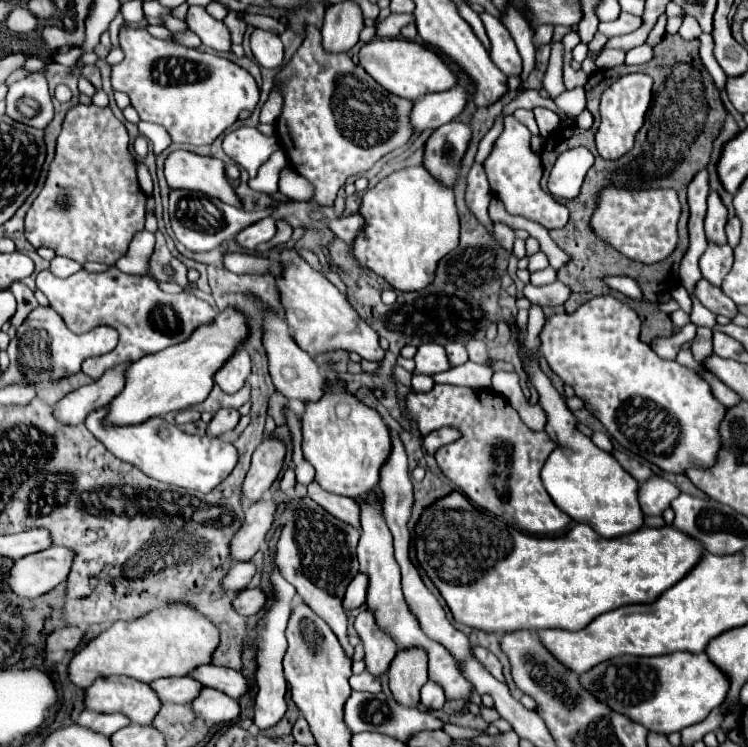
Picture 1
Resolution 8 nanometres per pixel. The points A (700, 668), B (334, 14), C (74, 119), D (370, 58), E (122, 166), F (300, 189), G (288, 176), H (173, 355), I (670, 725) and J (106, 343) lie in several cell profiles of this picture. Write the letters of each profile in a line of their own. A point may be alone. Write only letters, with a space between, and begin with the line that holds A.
A I
B
C E
D
F G
H
J

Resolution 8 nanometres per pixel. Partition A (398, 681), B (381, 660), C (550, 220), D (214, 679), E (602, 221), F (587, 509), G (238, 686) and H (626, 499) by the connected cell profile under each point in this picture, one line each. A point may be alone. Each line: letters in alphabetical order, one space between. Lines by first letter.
A
B
C
D G
E
F H

